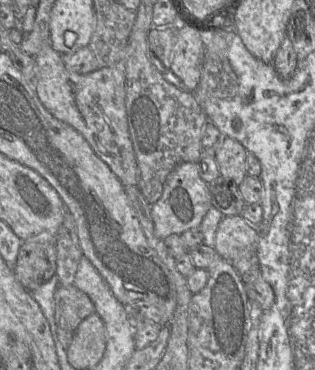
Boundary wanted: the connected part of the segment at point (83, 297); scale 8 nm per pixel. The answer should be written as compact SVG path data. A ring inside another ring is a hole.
M73 284L57 287L54 292L54 316L57 337L65 349L78 325L94 312L94 304L89 296Z

